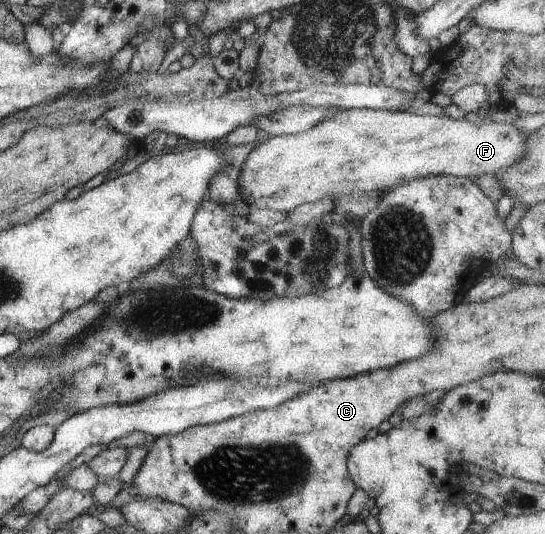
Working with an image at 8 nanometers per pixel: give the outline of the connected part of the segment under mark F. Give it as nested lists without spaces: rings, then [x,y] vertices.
[[[340,109],[302,133],[269,137],[257,143],[239,169],[239,194],[251,212],[258,208],[271,208],[290,213],[302,204],[325,196],[336,199],[369,191],[384,194],[418,178],[440,174],[470,179],[483,174],[497,175],[525,154],[528,134],[509,123],[488,121],[484,124],[473,116],[456,120],[450,116],[416,115],[404,111]]]

